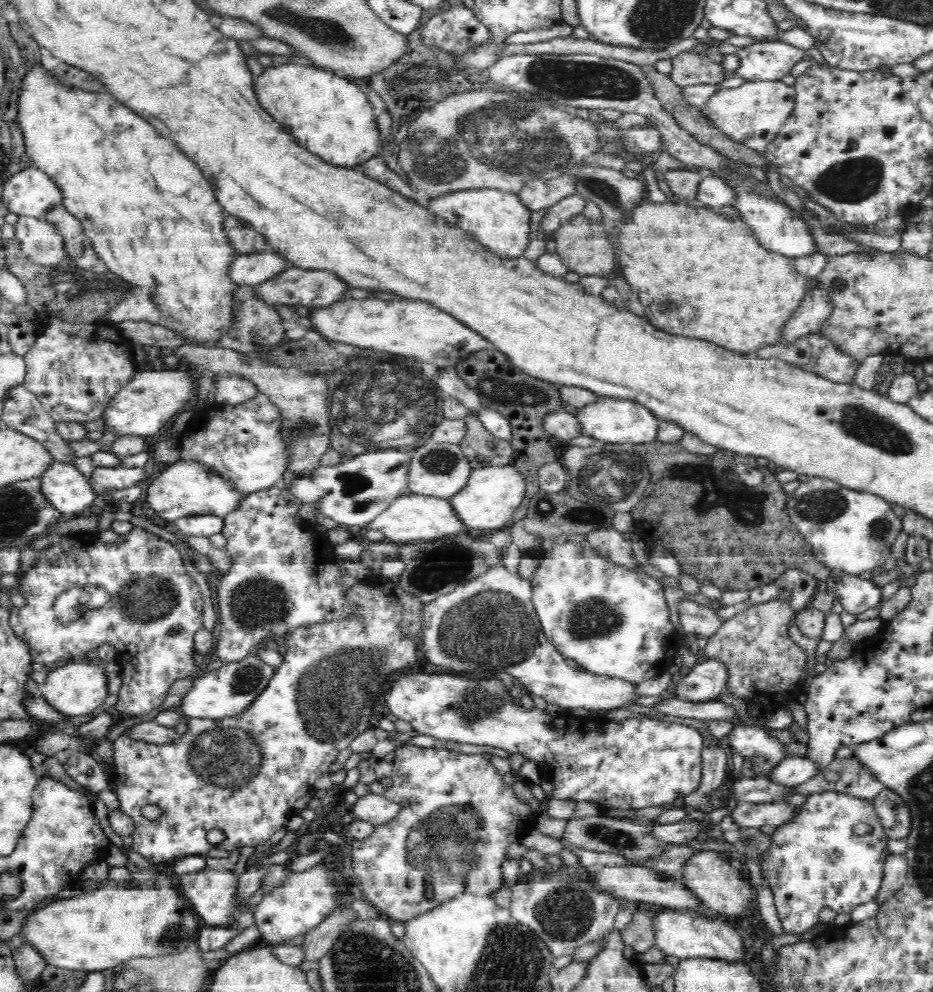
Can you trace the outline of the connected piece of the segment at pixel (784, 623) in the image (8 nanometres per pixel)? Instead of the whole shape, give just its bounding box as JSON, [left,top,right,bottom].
[700,584,809,715]

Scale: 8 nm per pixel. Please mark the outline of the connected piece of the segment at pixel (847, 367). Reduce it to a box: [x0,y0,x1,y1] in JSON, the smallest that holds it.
[752,335,859,383]

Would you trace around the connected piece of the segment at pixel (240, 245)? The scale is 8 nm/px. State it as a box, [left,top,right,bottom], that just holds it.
[224,215,270,255]

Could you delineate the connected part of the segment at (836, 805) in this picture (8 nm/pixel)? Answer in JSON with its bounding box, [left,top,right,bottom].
[761,791,890,936]

